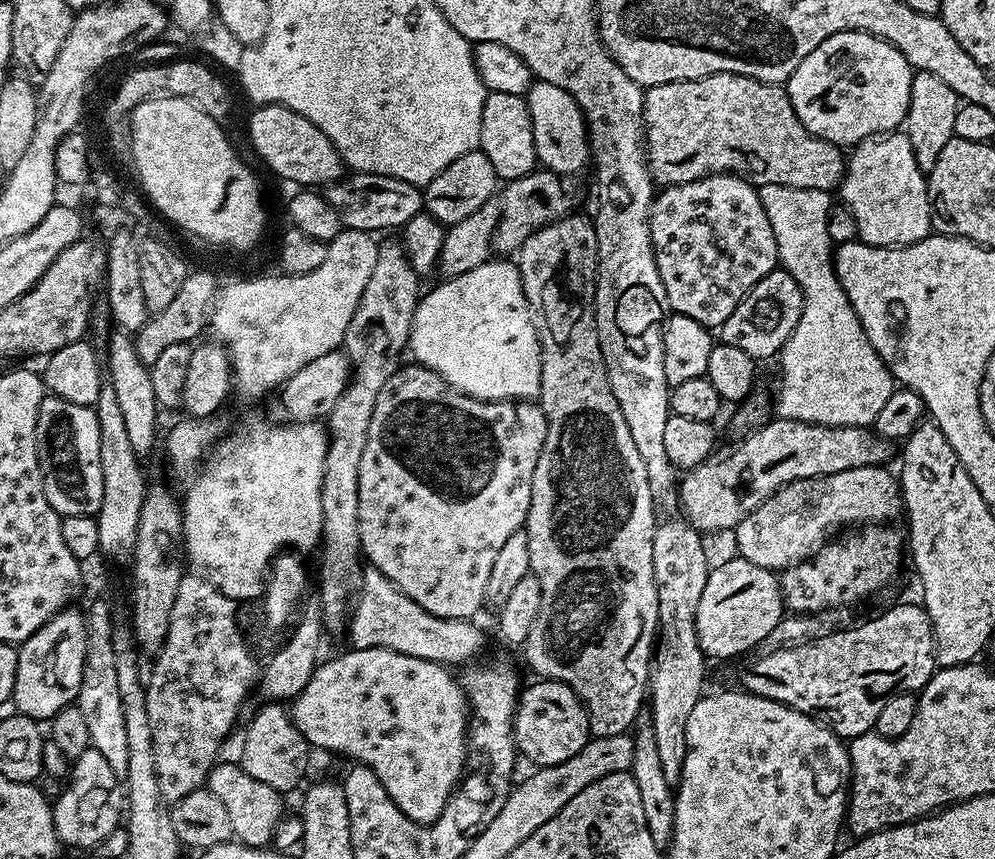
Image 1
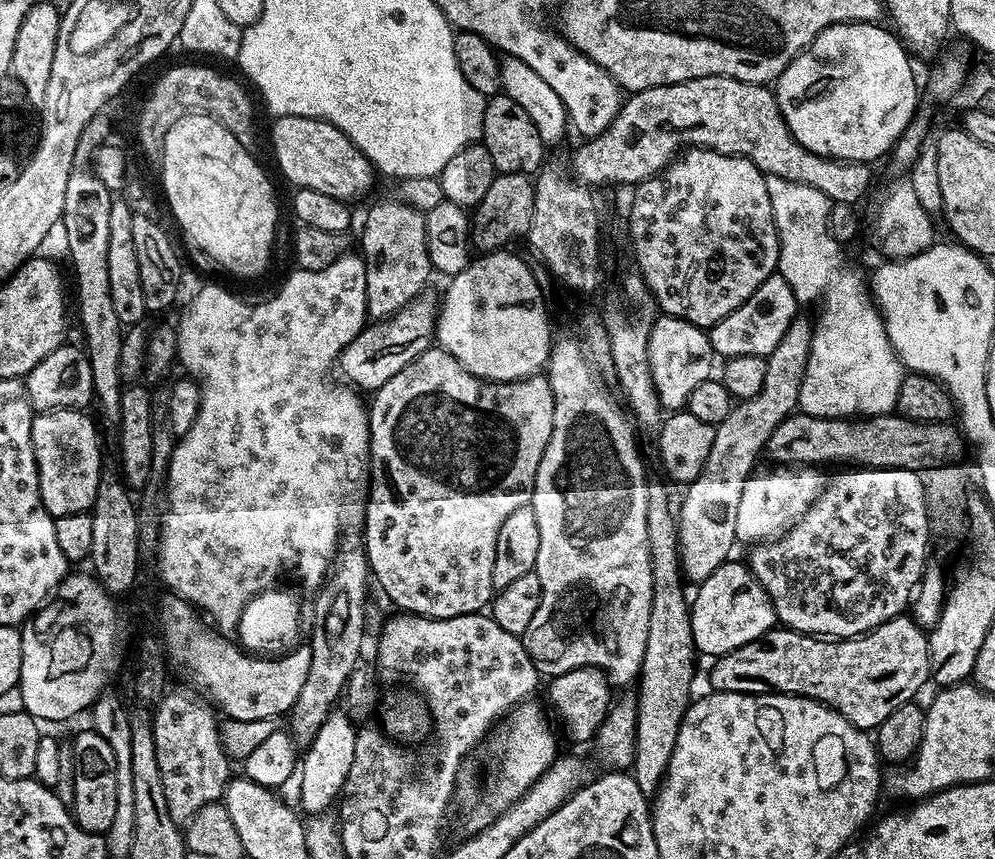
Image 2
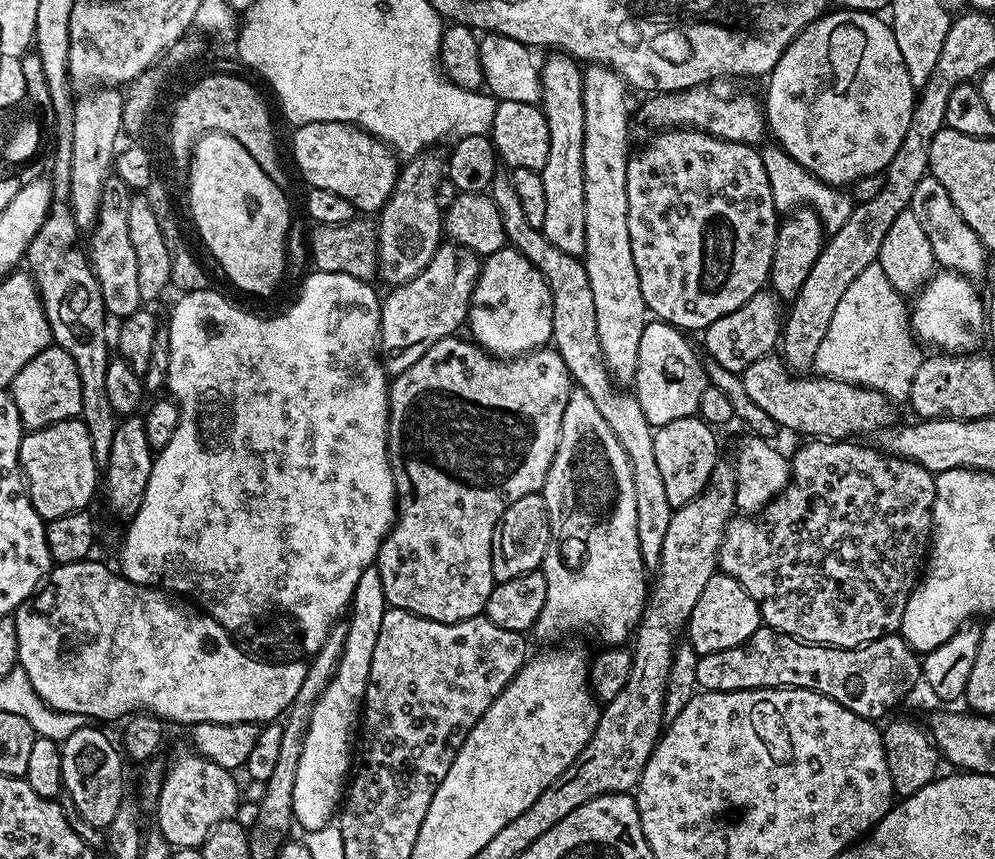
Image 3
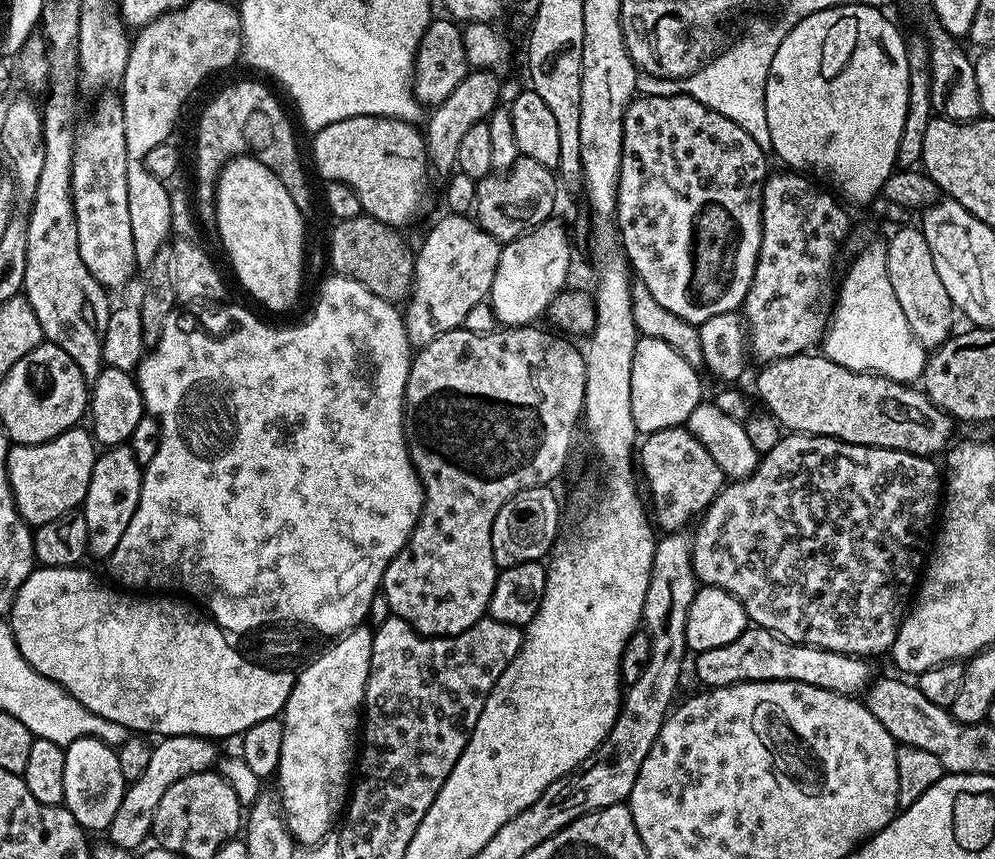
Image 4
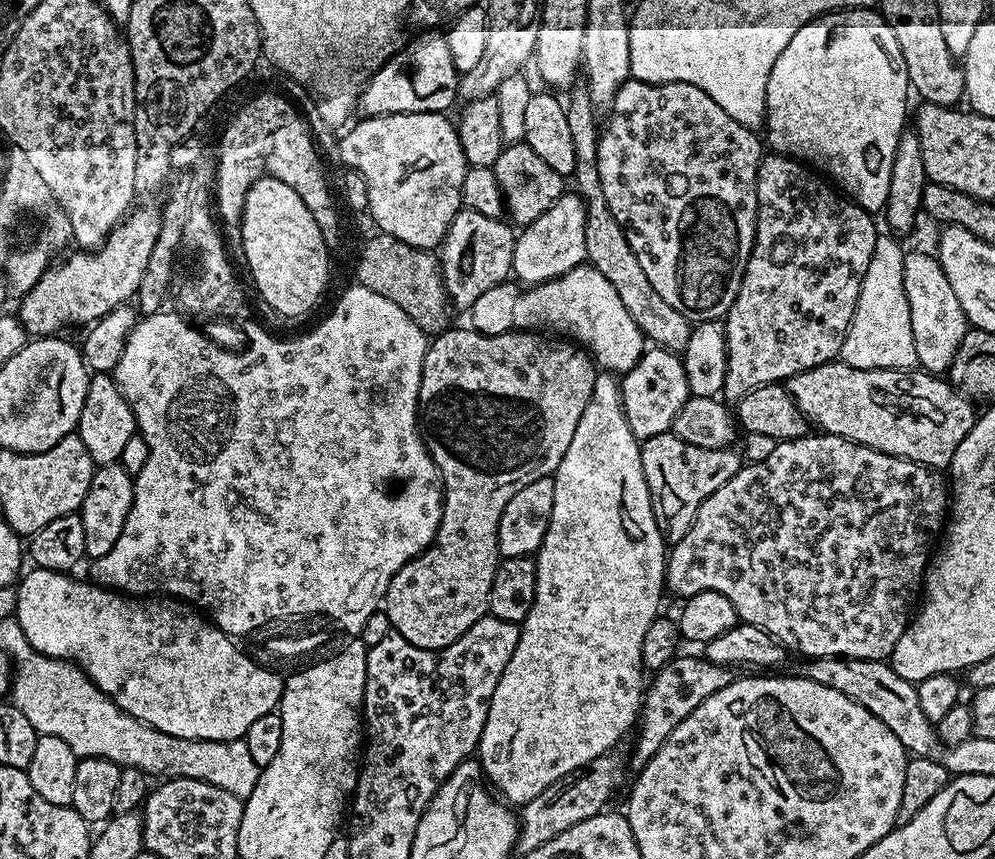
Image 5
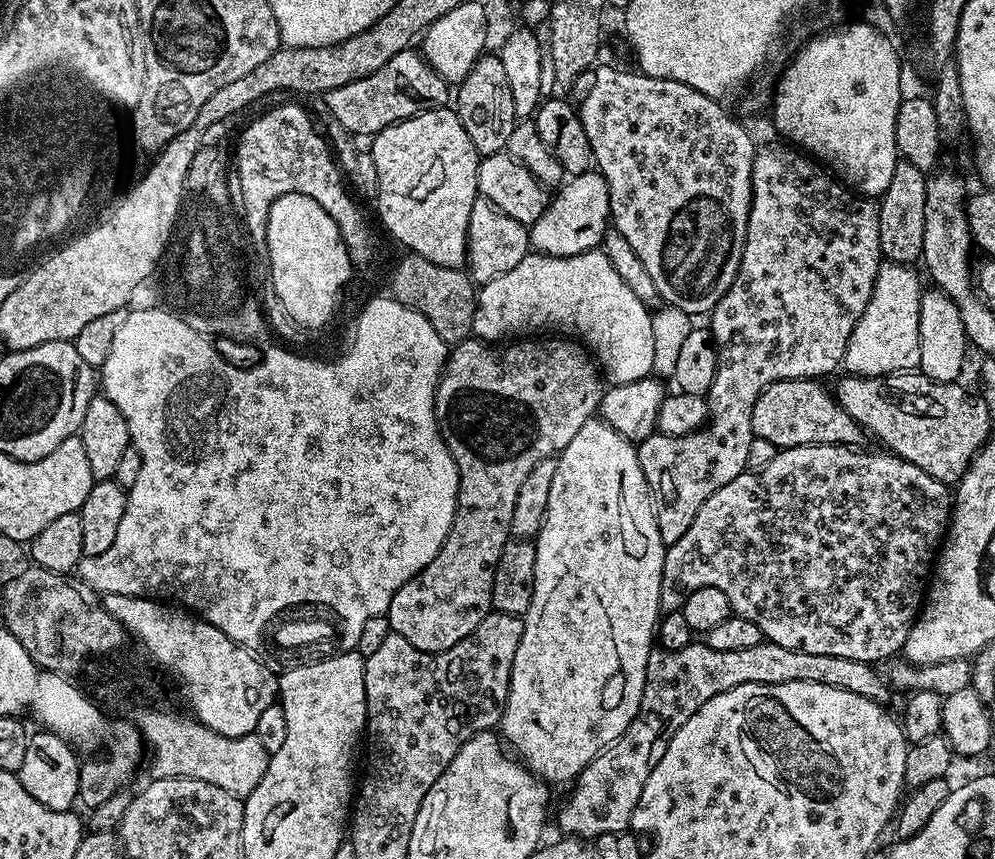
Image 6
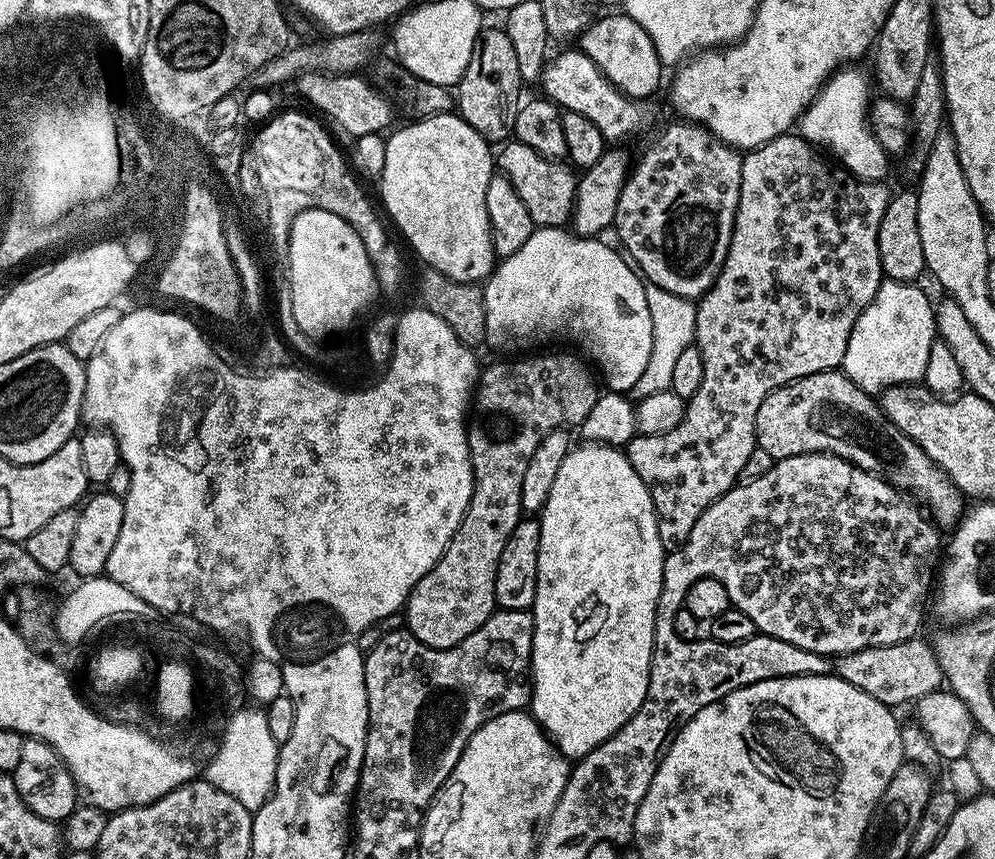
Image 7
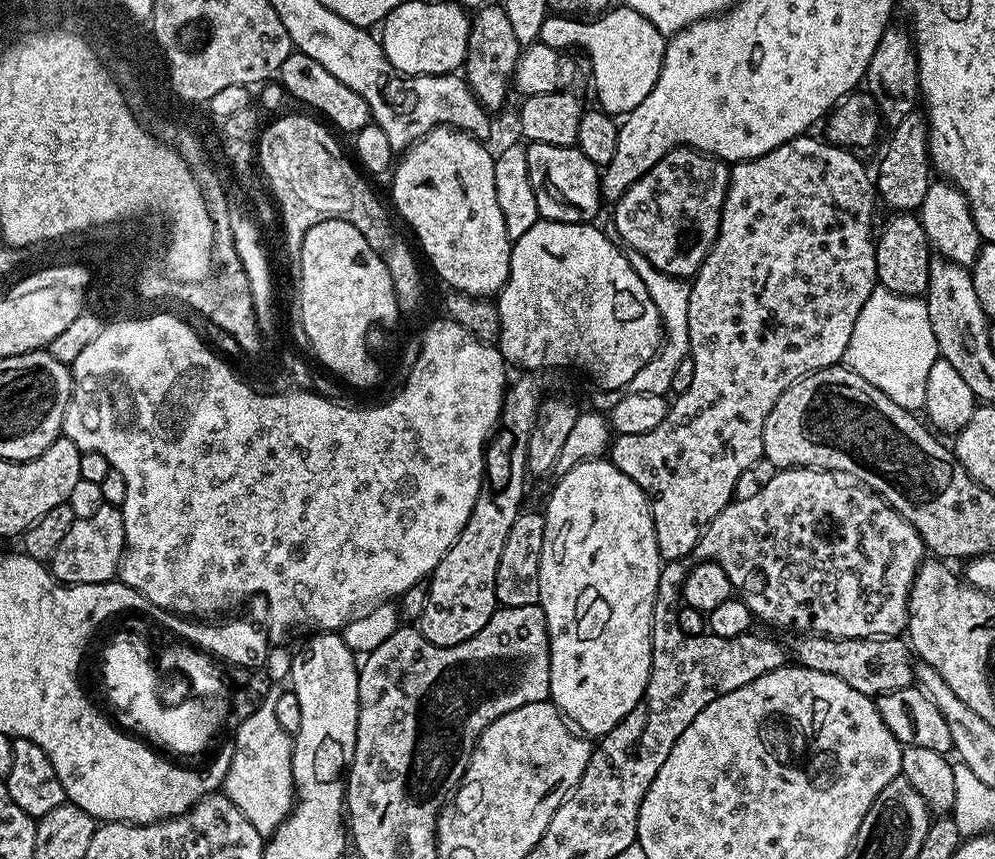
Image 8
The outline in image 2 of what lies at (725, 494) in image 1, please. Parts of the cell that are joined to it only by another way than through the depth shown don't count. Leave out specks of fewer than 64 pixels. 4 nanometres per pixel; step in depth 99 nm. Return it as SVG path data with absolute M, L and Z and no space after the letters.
M793 414L785 418L770 434L766 456L780 466L859 466L862 468L914 468L927 470L938 464L959 461L966 449L966 441L951 423L920 423L907 420L899 414L865 416L863 418L837 418L835 416L806 416Z

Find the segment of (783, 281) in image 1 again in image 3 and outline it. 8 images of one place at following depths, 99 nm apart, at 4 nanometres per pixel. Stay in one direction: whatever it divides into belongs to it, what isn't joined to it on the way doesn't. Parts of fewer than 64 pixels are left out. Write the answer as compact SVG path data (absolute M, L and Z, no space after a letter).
M771 291L756 292L746 303L738 306L738 310L718 318L710 327L703 329L704 352L726 370L744 373L750 362L758 362L758 358L769 355L781 339L782 312L776 309L776 304L777 297Z

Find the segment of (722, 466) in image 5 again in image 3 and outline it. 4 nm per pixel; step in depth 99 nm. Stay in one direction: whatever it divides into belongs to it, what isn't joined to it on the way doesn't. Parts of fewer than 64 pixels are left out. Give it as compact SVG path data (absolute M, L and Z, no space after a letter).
M699 415L678 418L678 422L666 422L666 426L655 429L654 459L662 474L662 483L666 498L670 498L673 510L686 506L704 489L714 466L718 463L716 456L716 436L713 425L700 419Z

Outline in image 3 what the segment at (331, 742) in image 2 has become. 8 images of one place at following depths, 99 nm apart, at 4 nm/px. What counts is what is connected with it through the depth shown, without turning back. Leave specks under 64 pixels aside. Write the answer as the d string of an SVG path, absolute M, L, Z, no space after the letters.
M374 566L362 570L358 586L354 586L350 611L347 613L349 616L346 616L348 629L344 649L336 673L312 707L306 738L302 742L302 758L298 762L298 778L294 778L292 814L295 823L299 827L301 824L304 832L317 832L329 827L341 807L354 768L354 745L362 720L364 691L370 678L370 658L374 658L374 642L378 642L378 633L382 631L382 614L386 614L389 607L382 590L382 574L378 574Z

